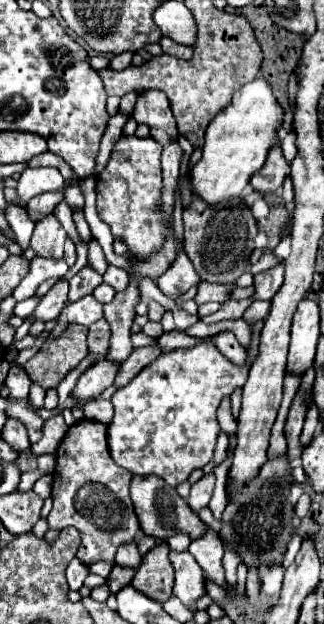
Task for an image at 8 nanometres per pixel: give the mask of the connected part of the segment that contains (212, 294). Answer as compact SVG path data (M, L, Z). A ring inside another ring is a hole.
M201 282L199 292L195 296L195 302L201 306L205 302L227 302L231 296L231 286L227 284L211 284L211 282Z

